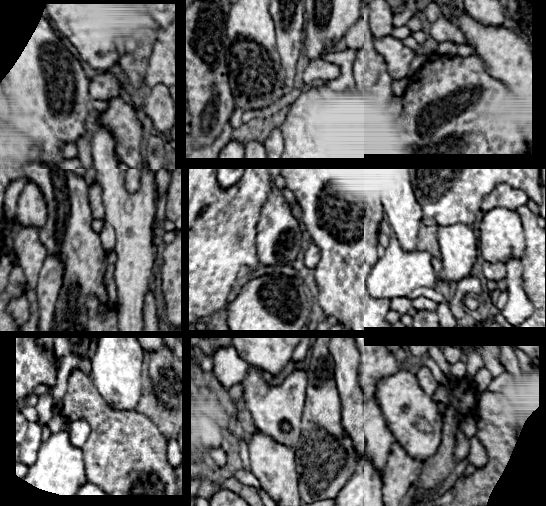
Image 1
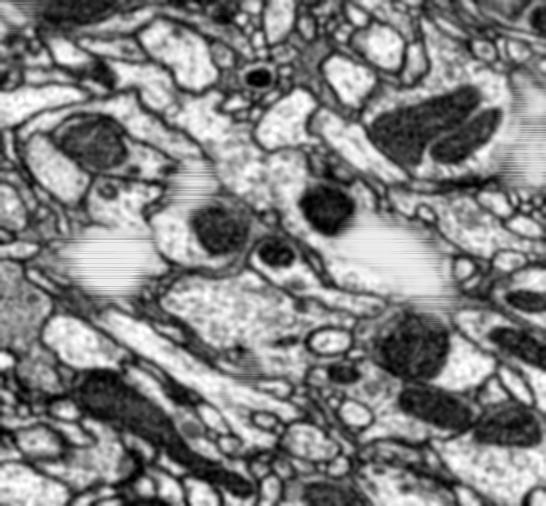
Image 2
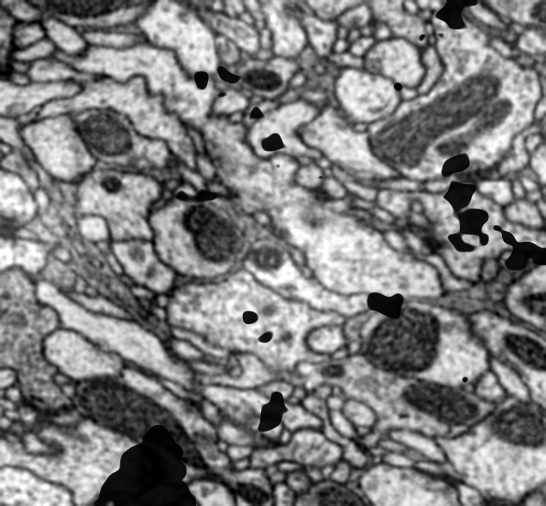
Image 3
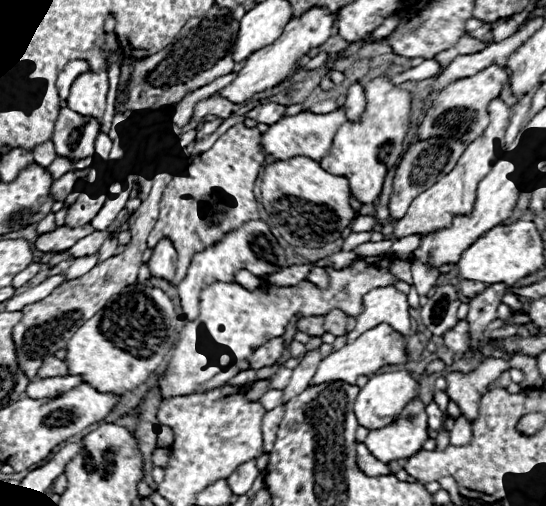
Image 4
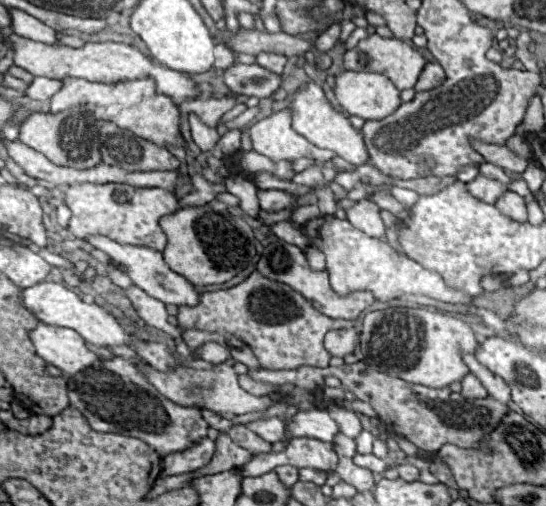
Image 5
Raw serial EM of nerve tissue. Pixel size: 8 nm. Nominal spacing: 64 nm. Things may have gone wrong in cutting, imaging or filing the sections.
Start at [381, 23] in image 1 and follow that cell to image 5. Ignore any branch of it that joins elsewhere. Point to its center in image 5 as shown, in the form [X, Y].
[511, 205]

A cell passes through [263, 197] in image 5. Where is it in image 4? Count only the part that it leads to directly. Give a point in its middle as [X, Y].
[318, 277]

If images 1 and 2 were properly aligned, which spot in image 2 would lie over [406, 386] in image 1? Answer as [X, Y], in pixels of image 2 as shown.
[209, 73]

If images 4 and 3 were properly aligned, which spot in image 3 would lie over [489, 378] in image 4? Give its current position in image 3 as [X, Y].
[303, 12]

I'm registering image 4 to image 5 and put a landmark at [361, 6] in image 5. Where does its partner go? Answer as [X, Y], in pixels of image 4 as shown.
[457, 440]

